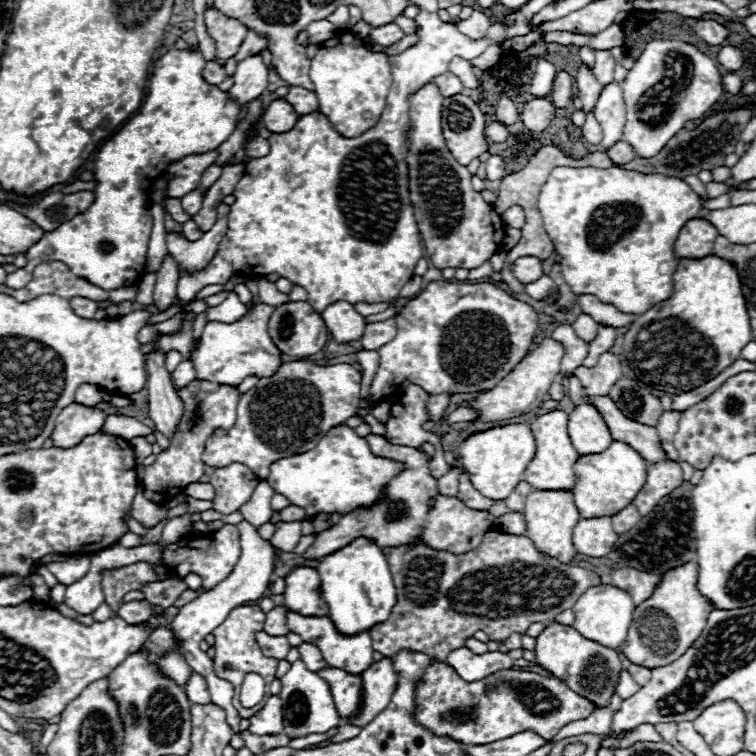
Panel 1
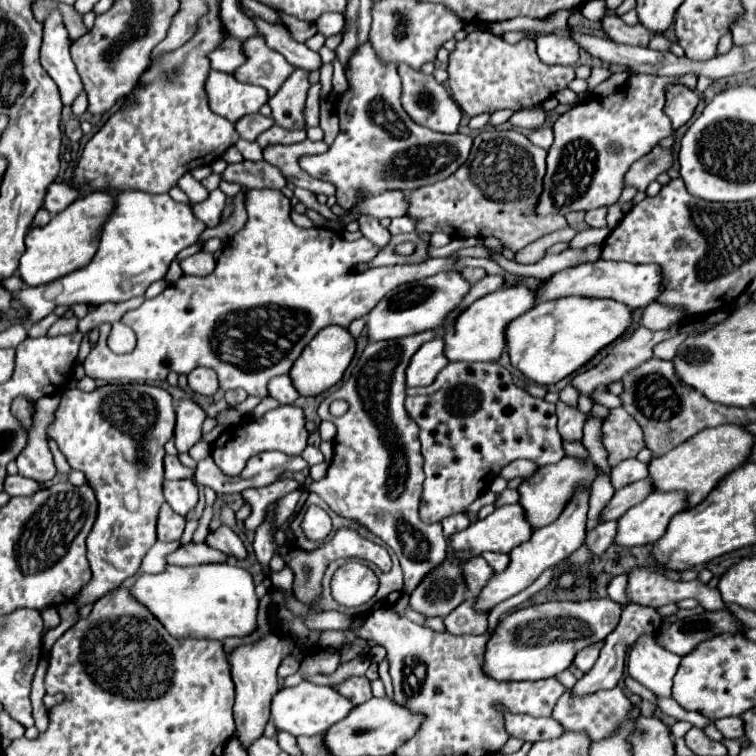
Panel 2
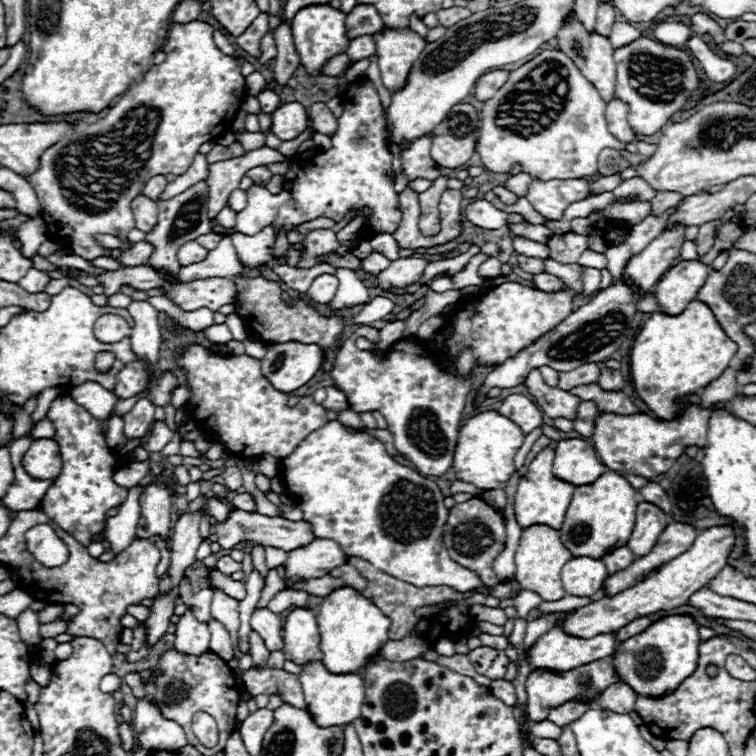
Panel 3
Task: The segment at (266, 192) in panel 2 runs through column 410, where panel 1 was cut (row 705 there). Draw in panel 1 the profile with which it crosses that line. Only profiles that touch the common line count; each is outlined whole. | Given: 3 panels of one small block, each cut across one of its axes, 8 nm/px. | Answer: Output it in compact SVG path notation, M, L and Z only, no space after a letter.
M270 696L264 708L250 718L250 732L256 736L276 736L284 728L280 696Z

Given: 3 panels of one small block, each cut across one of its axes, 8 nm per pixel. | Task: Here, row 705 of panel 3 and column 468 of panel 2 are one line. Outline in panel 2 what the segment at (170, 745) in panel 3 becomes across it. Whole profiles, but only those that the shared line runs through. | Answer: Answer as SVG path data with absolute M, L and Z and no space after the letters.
M368 42L358 48L346 76L350 88L334 98L340 134L328 152L300 158L300 168L304 172L336 186L336 198L342 208L348 210L358 198L386 190L416 190L434 184L448 178L464 164L472 138L464 134L438 134L412 122L400 102L402 88L396 66L380 64Z

